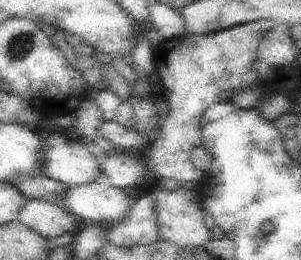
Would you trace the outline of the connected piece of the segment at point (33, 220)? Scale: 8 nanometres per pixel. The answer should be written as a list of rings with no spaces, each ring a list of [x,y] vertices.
[[[26,199],[19,221],[49,240],[66,232],[76,233],[79,228],[73,217],[68,210],[50,204],[47,200]]]

